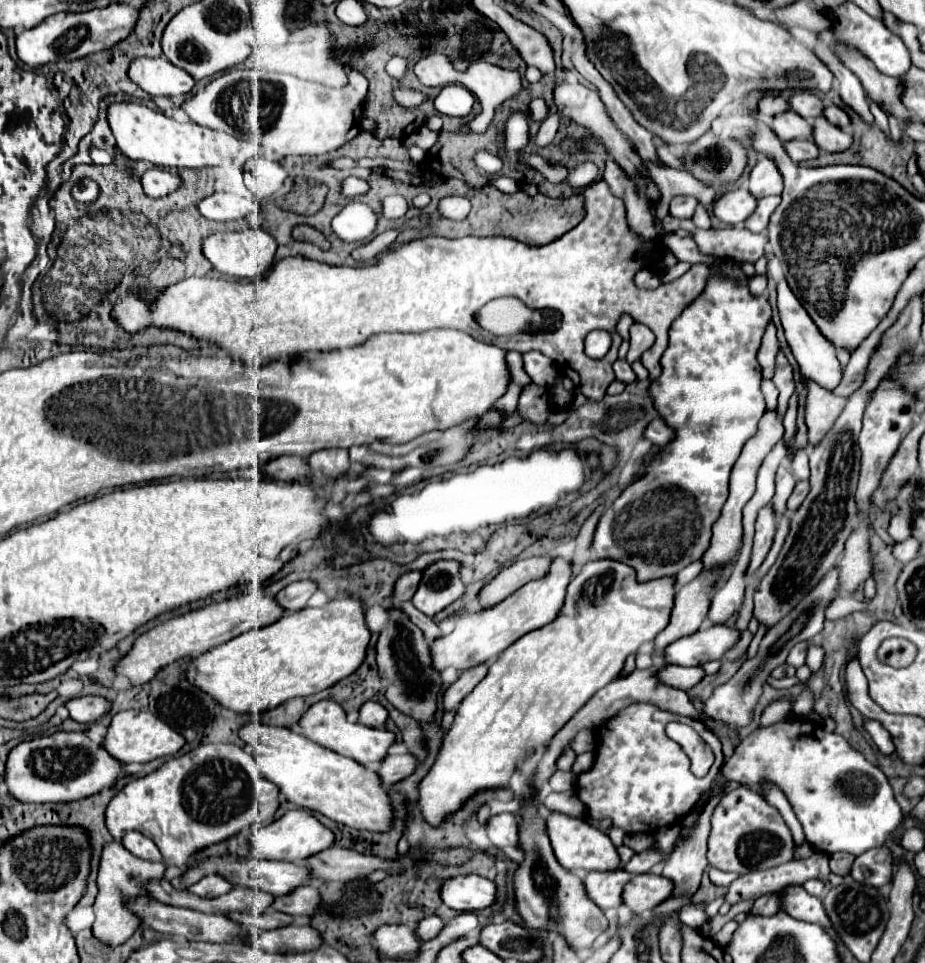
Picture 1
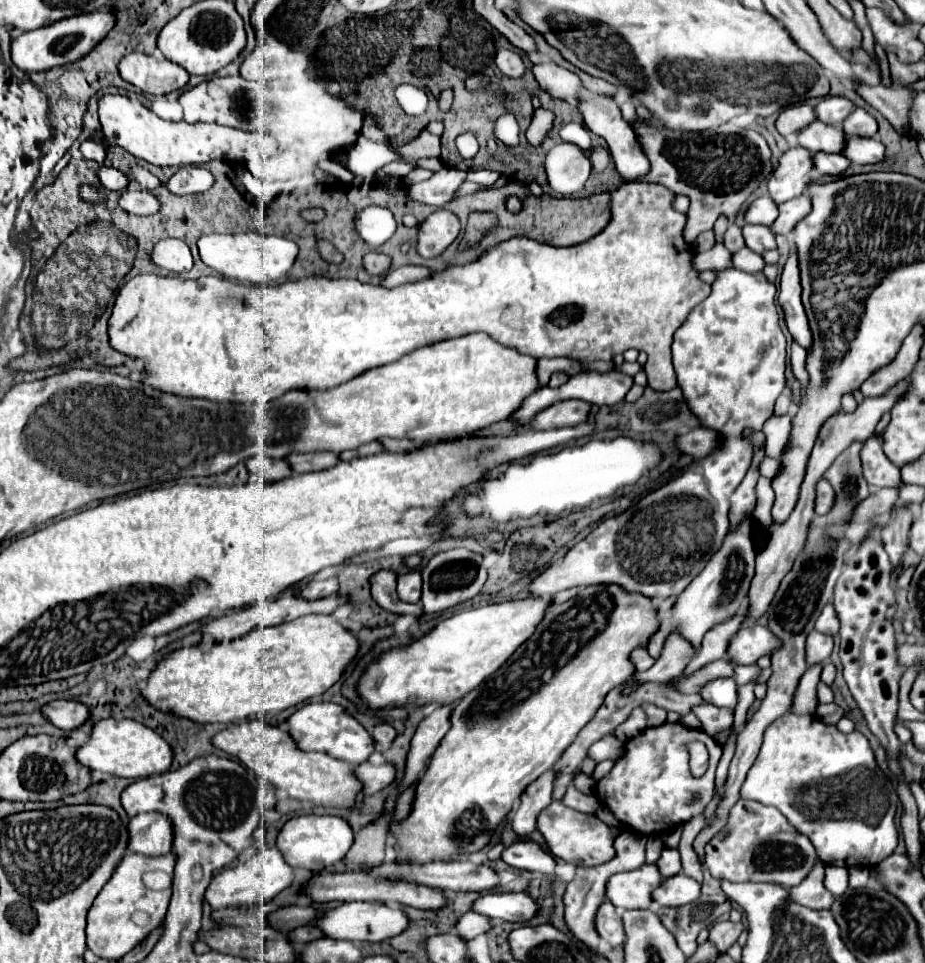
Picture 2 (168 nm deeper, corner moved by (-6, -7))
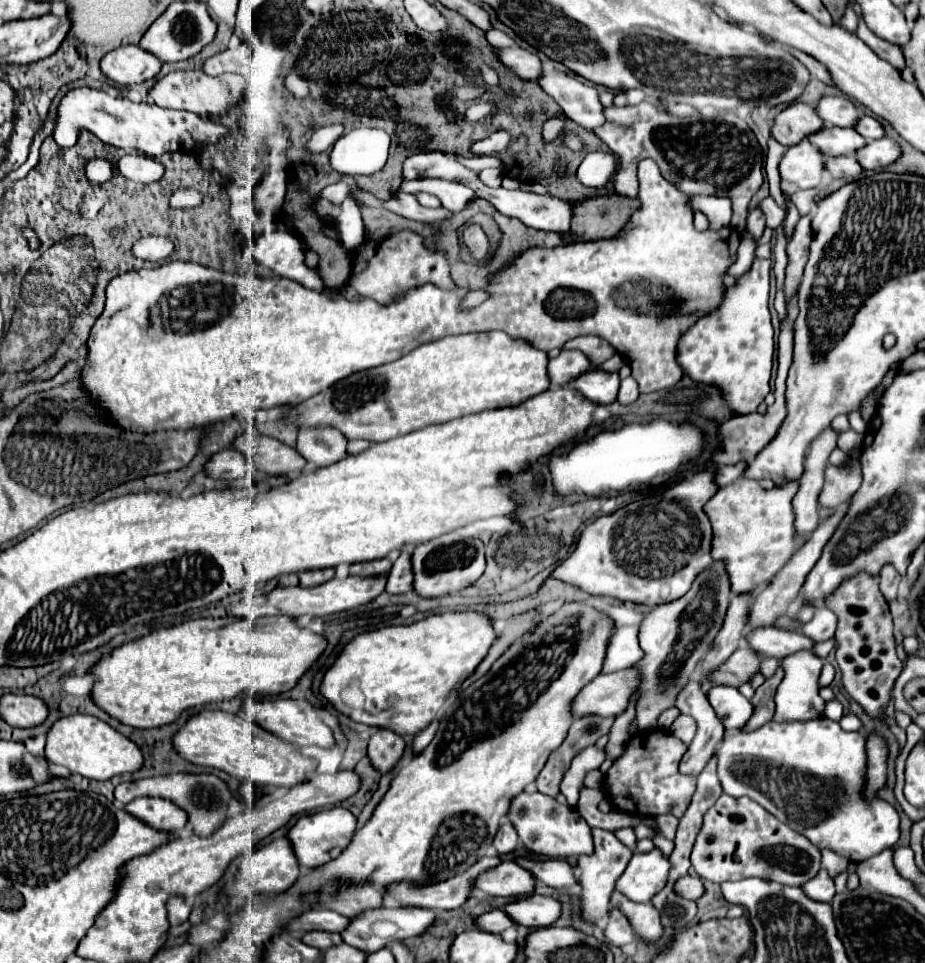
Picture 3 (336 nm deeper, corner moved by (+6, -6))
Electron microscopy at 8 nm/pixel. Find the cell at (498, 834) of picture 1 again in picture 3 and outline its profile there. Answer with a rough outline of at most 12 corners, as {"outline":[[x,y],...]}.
{"outline":[[529,860],[533,876],[553,888],[575,886],[577,878],[567,860]]}

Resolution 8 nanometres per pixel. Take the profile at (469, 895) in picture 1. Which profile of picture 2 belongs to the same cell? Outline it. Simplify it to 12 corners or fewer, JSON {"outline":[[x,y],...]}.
{"outline":[[483,893],[471,905],[479,915],[529,921],[539,905],[527,893]]}

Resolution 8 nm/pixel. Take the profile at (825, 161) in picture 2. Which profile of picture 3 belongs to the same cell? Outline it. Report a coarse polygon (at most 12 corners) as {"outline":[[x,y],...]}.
{"outline":[[855,156],[827,158],[833,178],[857,178],[863,168]]}

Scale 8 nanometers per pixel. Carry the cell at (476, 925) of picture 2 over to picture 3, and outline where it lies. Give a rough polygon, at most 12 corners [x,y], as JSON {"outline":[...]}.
{"outline":[[505,910],[479,916],[477,928],[501,934],[515,922]]}

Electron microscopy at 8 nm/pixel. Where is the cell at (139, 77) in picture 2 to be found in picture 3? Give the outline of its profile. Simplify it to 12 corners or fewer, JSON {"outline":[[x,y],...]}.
{"outline":[[139,46],[103,56],[109,80],[129,86],[153,78],[161,62]]}

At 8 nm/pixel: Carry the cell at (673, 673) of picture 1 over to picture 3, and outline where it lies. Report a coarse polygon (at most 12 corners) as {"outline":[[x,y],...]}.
{"outline":[[713,686],[707,698],[725,730],[739,730],[753,704],[737,688]]}

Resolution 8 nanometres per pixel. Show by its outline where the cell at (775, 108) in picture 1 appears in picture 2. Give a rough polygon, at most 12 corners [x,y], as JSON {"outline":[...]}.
{"outline":[[791,105],[777,117],[777,131],[787,137],[815,121],[809,105]]}

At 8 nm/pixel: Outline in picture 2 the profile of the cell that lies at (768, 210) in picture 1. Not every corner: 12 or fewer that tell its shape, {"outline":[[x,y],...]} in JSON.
{"outline":[[799,195],[779,205],[779,217],[769,227],[787,235],[811,211],[809,197]]}

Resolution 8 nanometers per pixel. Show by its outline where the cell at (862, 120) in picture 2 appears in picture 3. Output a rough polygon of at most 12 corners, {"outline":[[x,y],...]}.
{"outline":[[863,116],[855,130],[867,140],[885,136],[883,126],[871,116]]}

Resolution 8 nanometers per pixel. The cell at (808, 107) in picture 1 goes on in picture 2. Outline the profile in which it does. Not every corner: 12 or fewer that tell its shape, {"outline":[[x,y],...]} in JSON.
{"outline":[[825,97],[815,115],[827,125],[841,125],[853,103],[845,97]]}

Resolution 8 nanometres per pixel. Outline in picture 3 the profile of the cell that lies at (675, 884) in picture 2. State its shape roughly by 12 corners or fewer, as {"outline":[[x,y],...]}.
{"outline":[[683,876],[679,896],[697,900],[705,894],[701,878]]}

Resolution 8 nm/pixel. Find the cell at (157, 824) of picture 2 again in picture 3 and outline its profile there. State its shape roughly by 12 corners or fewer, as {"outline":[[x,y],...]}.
{"outline":[[135,798],[125,810],[159,830],[187,826],[187,812],[165,798]]}

